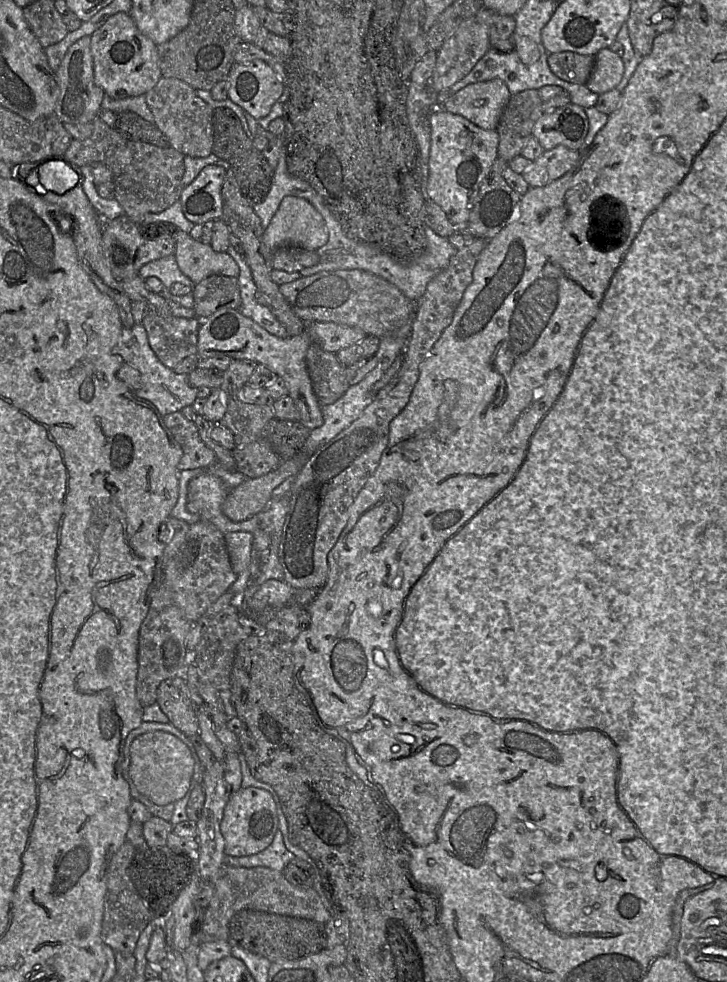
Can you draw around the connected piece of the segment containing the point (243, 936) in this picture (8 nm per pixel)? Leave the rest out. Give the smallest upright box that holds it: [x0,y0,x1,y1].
[229,909,327,961]

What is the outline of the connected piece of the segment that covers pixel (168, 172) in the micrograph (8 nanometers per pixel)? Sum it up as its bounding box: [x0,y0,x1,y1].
[63,118,185,225]

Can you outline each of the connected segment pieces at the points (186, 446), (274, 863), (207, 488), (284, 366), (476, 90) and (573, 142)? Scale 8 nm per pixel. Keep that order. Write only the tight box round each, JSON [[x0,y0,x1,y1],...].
[[163,411,218,471],[224,831,295,871],[187,473,261,535],[197,309,323,429],[442,79,511,130],[532,103,589,150]]

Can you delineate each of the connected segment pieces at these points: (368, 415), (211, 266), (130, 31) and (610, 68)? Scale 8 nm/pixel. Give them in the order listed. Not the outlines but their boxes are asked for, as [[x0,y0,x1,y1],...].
[[278,236,487,590],[174,230,239,284],[91,12,161,99],[586,48,624,94]]

